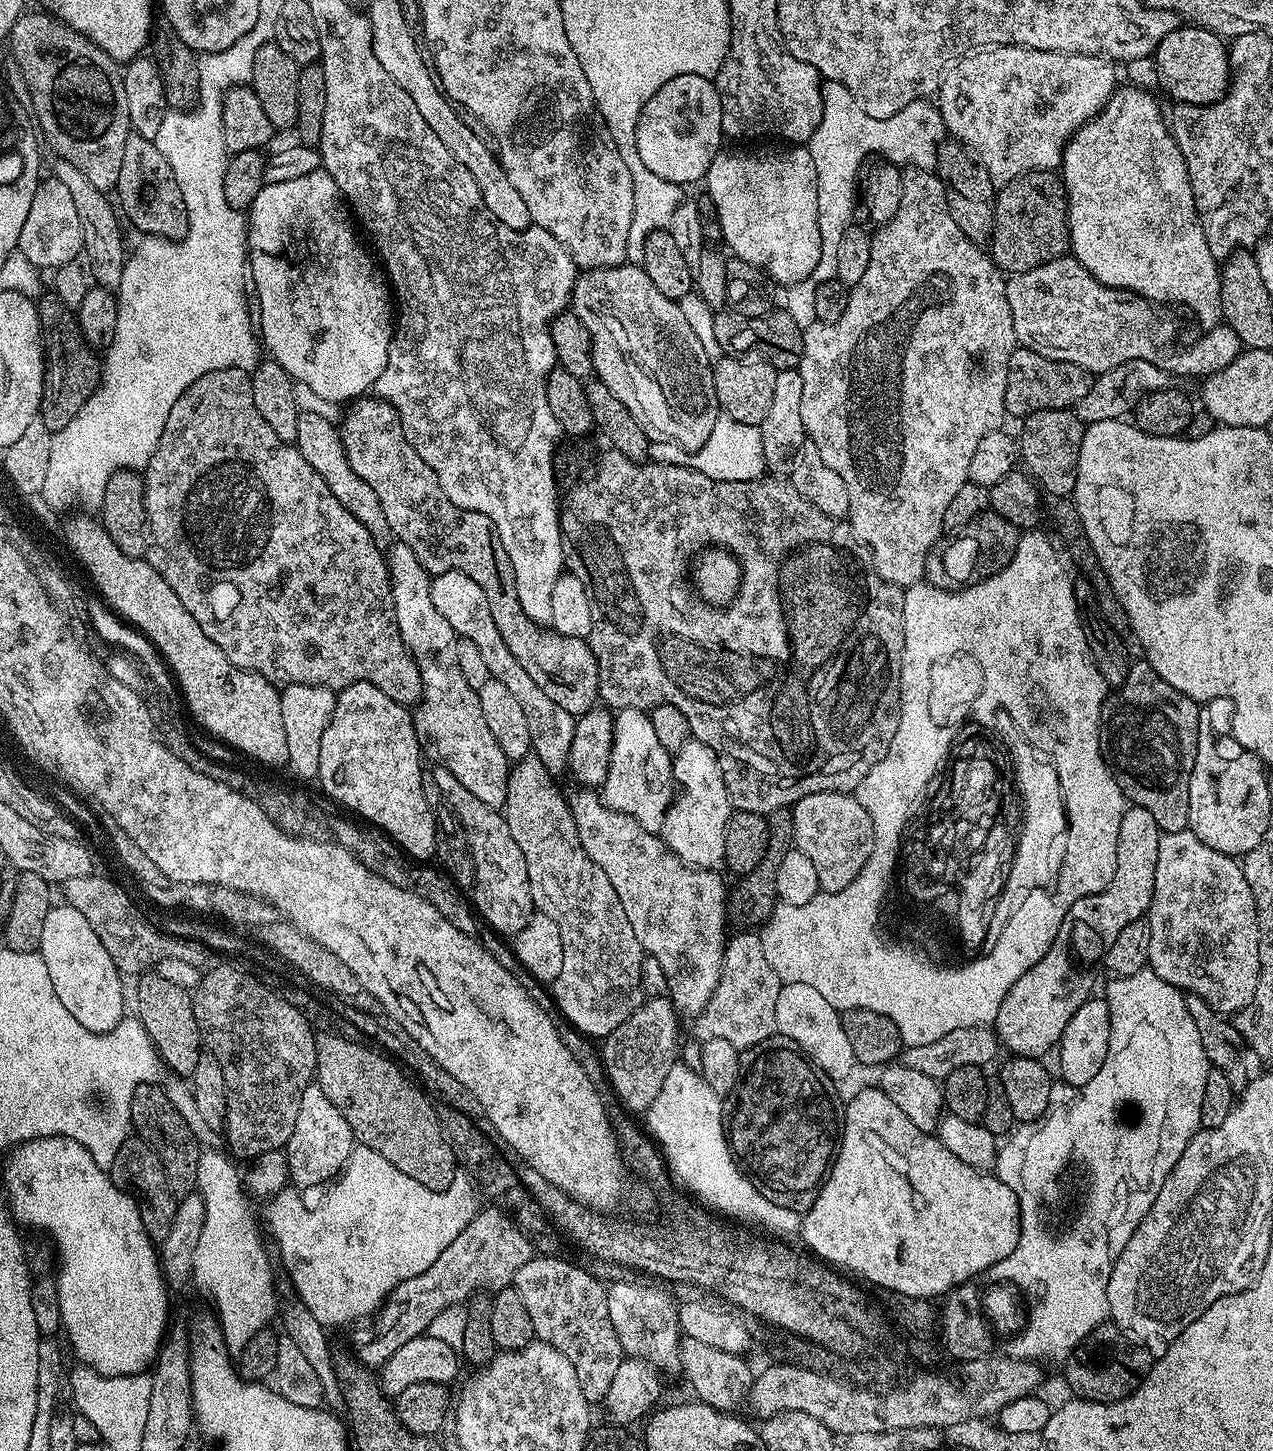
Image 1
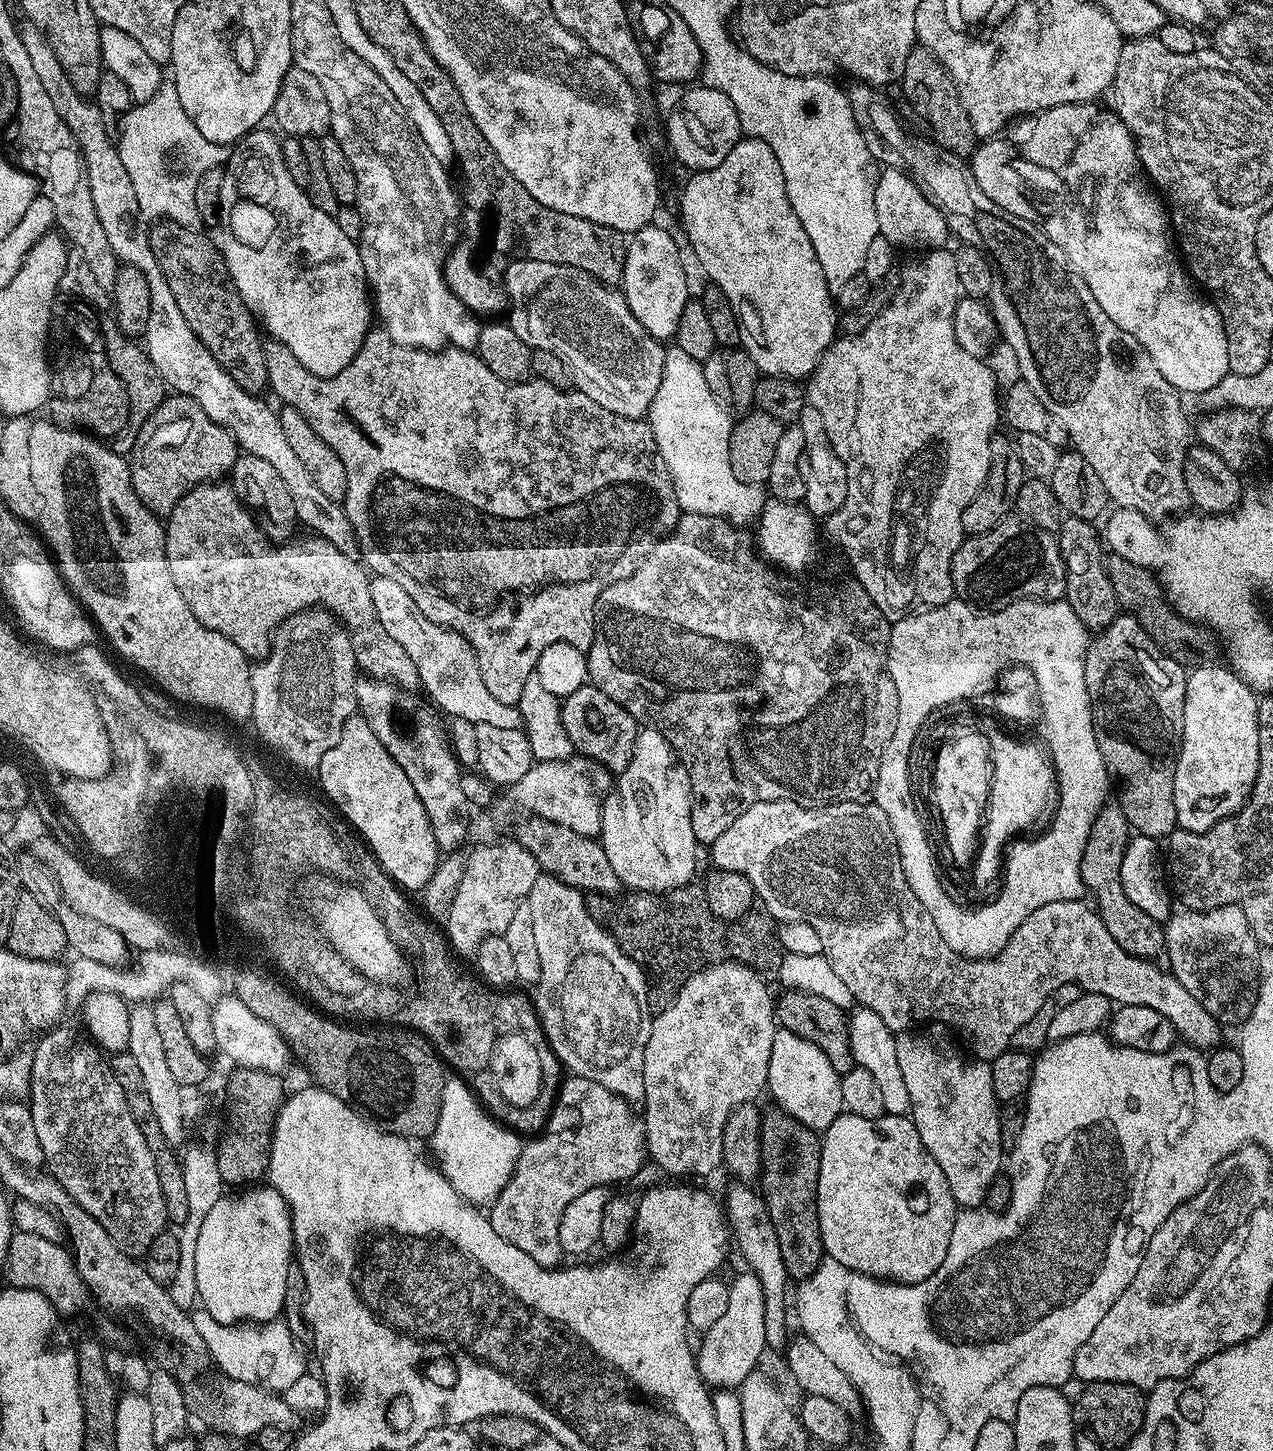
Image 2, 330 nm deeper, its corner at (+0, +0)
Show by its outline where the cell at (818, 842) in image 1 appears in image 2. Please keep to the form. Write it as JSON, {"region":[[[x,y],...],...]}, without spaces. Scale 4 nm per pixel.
{"region":[[[798,800],[758,802],[742,814],[738,814],[738,818],[734,818],[734,822],[730,822],[729,828],[712,843],[710,852],[712,852],[713,860],[711,863],[715,867],[722,870],[734,870],[748,879],[750,886],[756,891],[757,901],[761,905],[764,903],[763,911],[773,920],[794,922],[800,919],[802,922],[814,926],[814,930],[818,930],[818,938],[822,938],[822,954],[828,959],[828,964],[834,970],[834,974],[838,974],[838,978],[842,978],[846,990],[850,990],[853,1001],[857,1005],[874,1010],[874,1014],[878,1014],[878,1018],[882,1018],[882,1022],[886,1022],[886,1026],[894,1034],[915,1029],[917,1027],[916,1019],[933,1020],[936,1024],[956,1028],[957,1034],[968,1043],[967,1051],[975,1059],[991,1062],[1012,1048],[1012,1039],[1016,1031],[1022,1026],[1026,1026],[1026,1022],[1030,1022],[1030,1018],[1034,1018],[1034,1014],[1038,1014],[1045,1008],[1049,1003],[1048,995],[1051,992],[1056,992],[1059,988],[1066,987],[1067,984],[1077,984],[1077,989],[1102,994],[1116,1006],[1129,1004],[1130,1006],[1150,1006],[1150,1010],[1158,1010],[1158,1014],[1162,1014],[1162,1018],[1170,1018],[1177,1037],[1185,1045],[1201,1050],[1212,1050],[1221,1043],[1222,1025],[1208,1013],[1206,1006],[1202,1006],[1202,1002],[1198,1002],[1198,998],[1194,998],[1194,994],[1190,994],[1190,990],[1186,990],[1186,986],[1182,986],[1182,982],[1178,982],[1178,978],[1172,975],[1171,971],[1161,967],[1159,963],[1143,960],[1122,950],[1122,946],[1118,946],[1118,942],[1114,942],[1114,938],[1110,938],[1110,930],[1106,930],[1099,912],[1095,907],[1088,905],[1087,908],[1083,899],[1046,902],[1046,906],[1038,906],[1038,910],[1034,910],[1034,914],[1030,914],[1030,918],[1026,918],[1026,922],[1022,922],[1022,926],[1018,926],[1018,930],[1014,930],[1010,942],[1006,942],[1004,949],[996,956],[985,960],[968,960],[965,956],[959,956],[957,952],[950,950],[950,946],[946,946],[942,934],[938,934],[938,926],[934,926],[934,918],[930,918],[930,914],[922,906],[922,902],[918,902],[918,898],[914,898],[914,890],[910,890],[910,882],[906,882],[902,870],[898,842],[894,838],[894,826],[890,826],[890,818],[875,802],[851,800],[850,802],[819,806],[805,806]]]}

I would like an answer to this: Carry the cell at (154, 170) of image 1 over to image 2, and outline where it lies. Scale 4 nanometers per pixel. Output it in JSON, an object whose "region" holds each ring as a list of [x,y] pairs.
{"region":[[[171,218],[159,222],[161,224],[147,229],[150,250],[154,250],[158,266],[162,266],[166,286],[170,286],[174,302],[178,302],[178,310],[182,310],[182,318],[186,318],[190,330],[194,330],[202,346],[214,354],[216,361],[235,378],[242,390],[263,393],[268,388],[268,375],[262,334],[254,314],[245,306],[230,278],[223,252],[213,241],[211,244],[200,230],[182,226]]]}

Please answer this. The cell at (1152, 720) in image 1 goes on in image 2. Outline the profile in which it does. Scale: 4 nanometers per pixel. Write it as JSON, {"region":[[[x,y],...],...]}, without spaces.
{"region":[[[1121,614],[1110,622],[1100,632],[1091,637],[1088,649],[1086,650],[1086,694],[1090,694],[1092,699],[1092,721],[1094,722],[1094,738],[1098,738],[1098,750],[1102,750],[1102,758],[1108,767],[1108,775],[1114,781],[1114,788],[1120,791],[1118,803],[1122,814],[1128,820],[1128,825],[1133,833],[1150,836],[1153,838],[1166,838],[1178,826],[1176,822],[1176,811],[1174,810],[1174,770],[1178,762],[1180,753],[1180,743],[1182,742],[1182,714],[1184,713],[1184,703],[1186,702],[1186,682],[1188,672],[1185,665],[1179,664],[1174,658],[1170,658],[1162,651],[1157,644],[1152,641],[1150,634],[1142,630],[1142,626],[1133,616]]]}

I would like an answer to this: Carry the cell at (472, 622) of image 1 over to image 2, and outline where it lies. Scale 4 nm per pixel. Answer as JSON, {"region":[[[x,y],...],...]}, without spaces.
{"region":[[[372,576],[371,581],[370,598],[374,600],[374,610],[378,614],[378,622],[382,622],[382,630],[386,630],[386,634],[390,634],[390,638],[394,638],[406,654],[410,654],[410,662],[414,662],[418,670],[420,688],[428,691],[427,699],[441,713],[449,712],[449,717],[466,719],[475,725],[498,726],[501,730],[521,727],[519,707],[498,702],[498,698],[486,690],[486,682],[482,682],[482,674],[476,665],[476,656],[464,636],[430,622],[417,612],[410,594],[406,594],[398,582],[381,576]]]}

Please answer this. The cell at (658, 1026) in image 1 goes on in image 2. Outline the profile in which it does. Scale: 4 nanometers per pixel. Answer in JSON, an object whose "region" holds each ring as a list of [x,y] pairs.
{"region":[[[569,1075],[560,1084],[554,1096],[554,1103],[548,1113],[547,1123],[539,1134],[533,1135],[532,1141],[525,1143],[520,1150],[520,1157],[514,1166],[510,1182],[492,1201],[487,1209],[488,1221],[501,1238],[506,1238],[510,1246],[518,1246],[522,1254],[530,1254],[534,1262],[543,1268],[559,1268],[565,1259],[565,1252],[560,1245],[560,1222],[566,1210],[578,1198],[591,1188],[604,1188],[608,1184],[620,1184],[631,1176],[636,1176],[646,1164],[648,1143],[644,1133],[643,1119],[631,1103],[618,1094],[590,1082],[590,1078]]]}

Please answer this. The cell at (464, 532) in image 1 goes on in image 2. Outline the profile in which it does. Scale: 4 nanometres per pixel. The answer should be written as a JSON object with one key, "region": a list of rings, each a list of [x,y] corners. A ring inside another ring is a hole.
{"region":[[[380,326],[369,330],[364,339],[364,344],[358,350],[358,354],[354,354],[350,366],[346,366],[346,370],[338,370],[338,374],[333,376],[310,374],[310,370],[306,370],[306,366],[302,366],[302,362],[298,362],[294,358],[294,354],[290,354],[290,350],[286,350],[286,346],[282,346],[282,342],[268,338],[263,341],[263,346],[270,392],[273,392],[281,400],[279,403],[283,407],[293,408],[301,412],[306,418],[306,422],[310,422],[310,426],[314,426],[314,434],[318,434],[318,438],[322,438],[322,442],[326,442],[326,446],[330,446],[330,450],[334,450],[334,454],[338,454],[338,458],[342,458],[342,466],[346,466],[346,494],[342,503],[346,518],[350,520],[350,526],[356,535],[358,556],[362,561],[363,567],[372,576],[390,578],[393,582],[398,582],[398,586],[402,586],[402,590],[406,590],[406,594],[410,594],[416,611],[422,613],[430,622],[441,624],[443,628],[451,628],[452,631],[457,632],[460,636],[464,636],[466,642],[472,648],[472,653],[476,656],[476,665],[482,674],[482,682],[486,682],[486,690],[490,690],[490,694],[494,694],[494,698],[498,698],[498,702],[519,705],[522,690],[525,689],[528,679],[535,673],[538,658],[542,654],[542,650],[546,650],[546,646],[550,646],[554,642],[566,642],[567,645],[572,645],[576,649],[582,649],[585,652],[588,650],[589,646],[592,645],[595,632],[597,598],[609,583],[618,582],[626,574],[625,569],[620,569],[618,564],[637,566],[643,563],[648,557],[648,553],[652,551],[653,546],[656,545],[656,541],[672,532],[681,518],[680,503],[674,494],[674,482],[670,478],[670,470],[666,470],[666,462],[662,462],[662,454],[658,450],[658,442],[654,438],[652,428],[648,425],[647,419],[635,420],[634,418],[619,416],[602,406],[598,406],[598,402],[594,402],[594,398],[590,398],[586,394],[575,390],[555,388],[539,379],[529,378],[521,380],[519,384],[507,384],[502,378],[498,378],[498,374],[494,374],[480,361],[480,357],[475,351],[451,346],[439,350],[402,346],[398,342],[394,342],[390,338],[390,334]],[[556,620],[562,622],[563,631],[560,631],[560,633],[556,632]]]}

